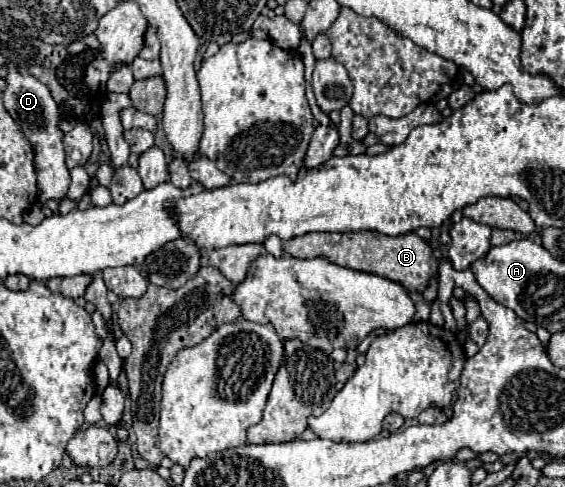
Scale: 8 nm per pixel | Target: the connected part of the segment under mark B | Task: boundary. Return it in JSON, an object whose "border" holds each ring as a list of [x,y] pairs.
{"border":[[[314,232],[304,234],[300,238],[292,238],[288,242],[282,242],[284,252],[288,252],[294,258],[326,258],[338,266],[346,266],[352,270],[372,272],[378,276],[384,276],[388,280],[400,282],[406,290],[424,290],[428,286],[428,280],[436,276],[438,262],[432,254],[432,248],[426,240],[422,240],[418,234],[408,232],[404,236],[384,236],[374,232],[350,232],[350,234],[328,234],[328,232]]]}

